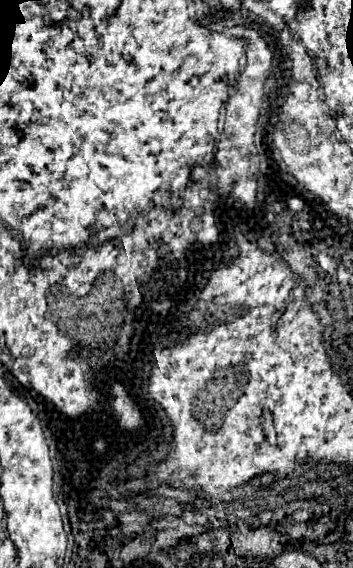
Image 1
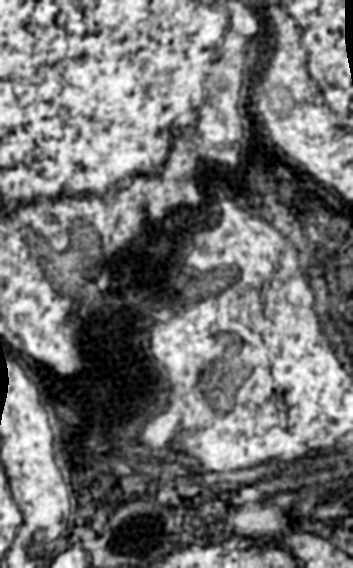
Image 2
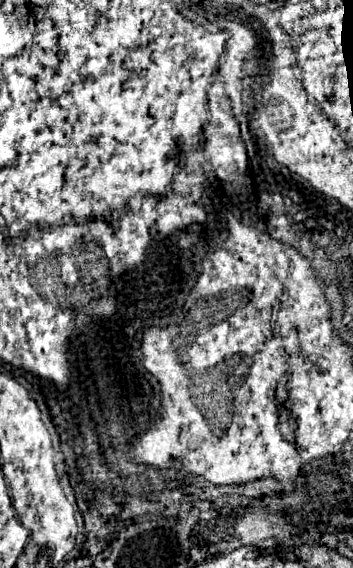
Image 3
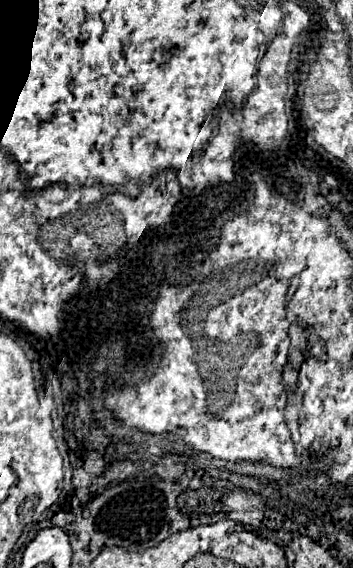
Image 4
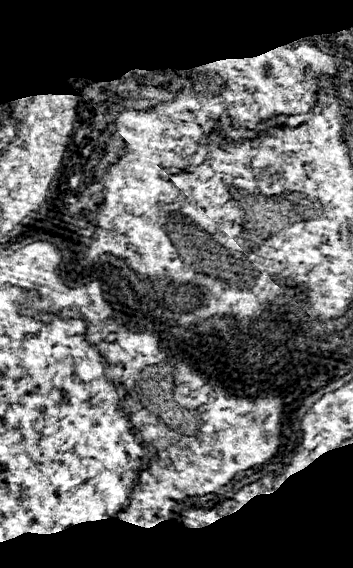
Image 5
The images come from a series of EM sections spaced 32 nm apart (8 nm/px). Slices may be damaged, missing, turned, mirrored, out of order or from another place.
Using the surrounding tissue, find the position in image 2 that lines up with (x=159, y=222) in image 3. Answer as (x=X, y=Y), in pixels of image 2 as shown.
(x=149, y=196)

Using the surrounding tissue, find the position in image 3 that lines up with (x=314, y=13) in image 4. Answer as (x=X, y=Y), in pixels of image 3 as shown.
(x=256, y=28)

